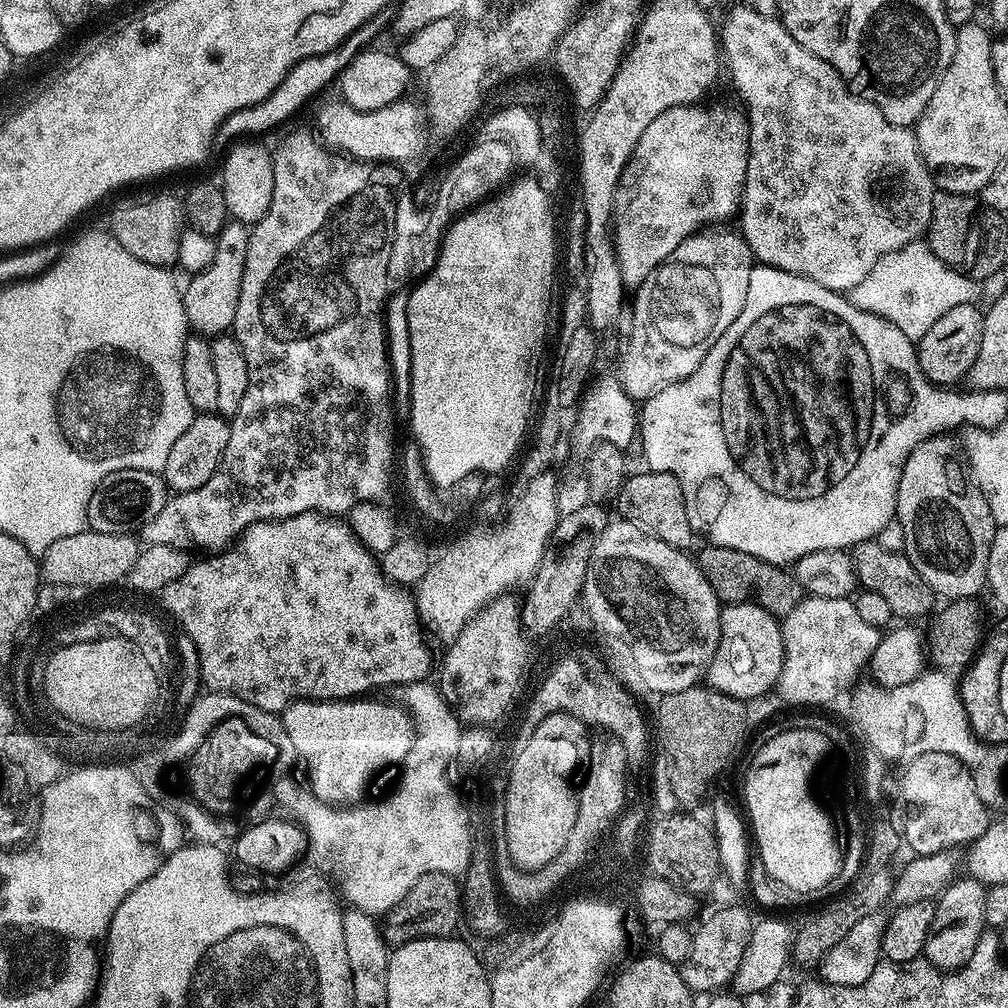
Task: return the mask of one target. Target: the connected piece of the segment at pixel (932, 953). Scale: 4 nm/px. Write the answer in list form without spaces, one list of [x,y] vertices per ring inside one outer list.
[[[971,878],[953,879],[952,883],[939,893],[935,901],[936,913],[930,926],[930,934],[926,938],[923,959],[939,968],[941,972],[955,972],[974,954],[974,946],[985,935],[984,911],[986,910],[986,894],[988,888],[980,880]]]

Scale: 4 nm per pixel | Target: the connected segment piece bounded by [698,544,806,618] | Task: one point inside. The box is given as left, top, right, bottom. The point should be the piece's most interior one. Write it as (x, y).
(738, 578)

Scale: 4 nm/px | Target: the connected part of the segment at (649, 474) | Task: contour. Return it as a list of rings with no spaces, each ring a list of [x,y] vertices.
[[[643,470],[637,476],[629,475],[618,489],[620,495],[619,515],[640,525],[651,536],[681,550],[691,549],[694,533],[690,526],[690,514],[686,514],[686,498],[678,478],[669,472]]]

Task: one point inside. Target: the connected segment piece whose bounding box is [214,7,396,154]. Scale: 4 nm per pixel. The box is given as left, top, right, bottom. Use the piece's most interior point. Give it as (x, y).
(307, 78)

